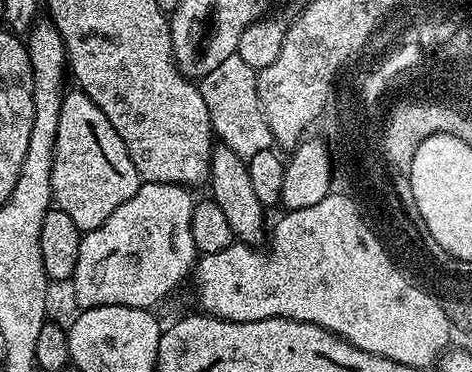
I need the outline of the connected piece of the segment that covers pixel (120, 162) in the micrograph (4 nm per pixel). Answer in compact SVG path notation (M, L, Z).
M81 91L67 92L60 107L60 127L56 131L56 147L54 148L54 162L52 163L52 195L53 204L64 215L72 218L72 223L83 231L100 227L120 203L128 203L132 195L136 195L140 178L132 159L128 155L128 147L124 147L124 139L116 135L116 127L108 123L104 111L92 103L88 94Z

